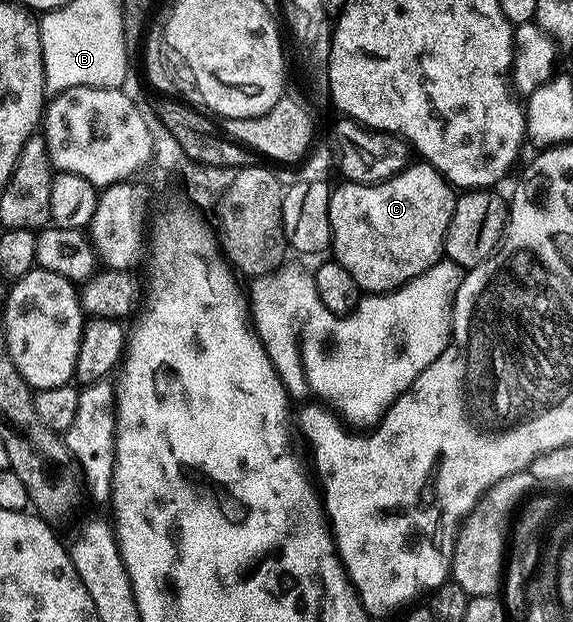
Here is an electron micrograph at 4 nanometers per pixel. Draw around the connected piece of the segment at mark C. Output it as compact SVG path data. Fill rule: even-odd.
M423 160L417 163L417 166L405 166L400 173L382 182L345 181L344 186L337 190L335 187L328 195L332 229L331 253L336 253L333 254L335 261L340 262L342 268L346 268L350 276L354 276L361 291L368 294L387 294L390 290L397 290L399 286L422 276L422 272L426 272L435 262L445 257L444 237L454 216L458 194L439 170Z

